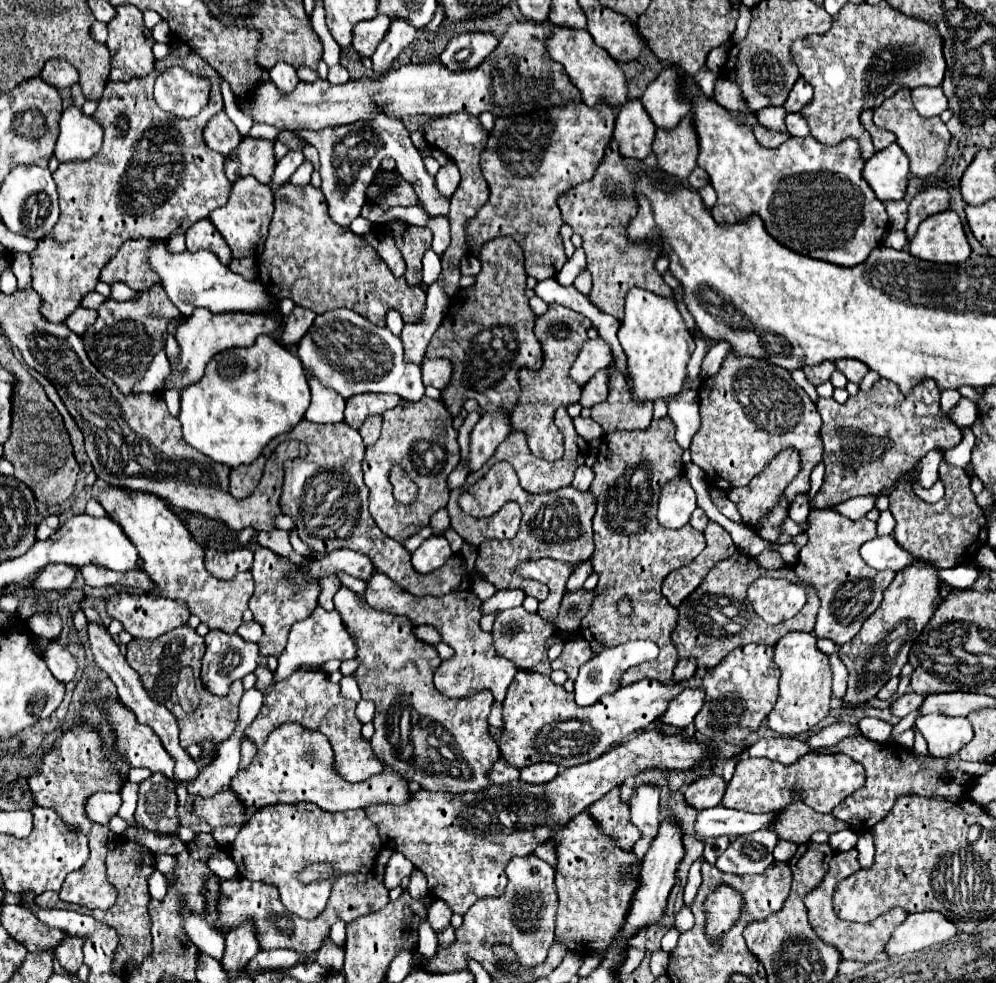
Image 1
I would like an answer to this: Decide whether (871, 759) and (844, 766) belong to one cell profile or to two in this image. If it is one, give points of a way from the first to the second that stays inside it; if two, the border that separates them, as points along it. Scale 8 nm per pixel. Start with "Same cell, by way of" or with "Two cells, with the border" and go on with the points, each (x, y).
Two cells, with the border (818, 750), (822, 753), (846, 754), (854, 761), (861, 763), (864, 768), (865, 781), (863, 786), (845, 798), (838, 806), (835, 806), (832, 813)

